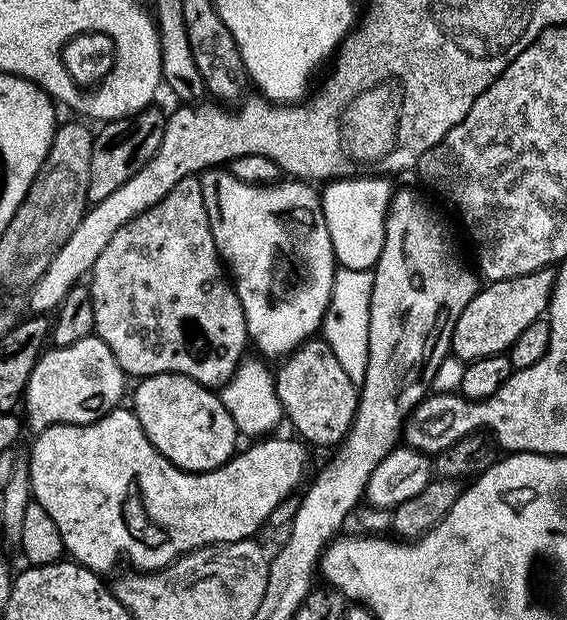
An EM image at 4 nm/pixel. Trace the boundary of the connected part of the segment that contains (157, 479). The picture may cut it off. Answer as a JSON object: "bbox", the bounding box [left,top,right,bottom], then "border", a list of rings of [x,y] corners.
{"bbox":[28,406,307,574],"border":[[[119,406],[104,414],[99,420],[93,420],[90,424],[57,424],[48,426],[43,432],[37,433],[33,437],[34,445],[30,448],[28,463],[30,465],[30,491],[33,503],[44,506],[48,514],[52,517],[52,522],[56,522],[56,530],[60,530],[60,538],[66,547],[65,555],[75,564],[80,564],[84,568],[99,574],[107,574],[118,564],[118,559],[130,559],[129,567],[140,572],[157,572],[159,568],[166,568],[173,560],[183,556],[186,552],[195,552],[197,548],[207,548],[210,544],[227,544],[237,540],[249,540],[255,535],[254,531],[258,527],[265,525],[269,515],[276,506],[289,496],[295,495],[298,483],[303,483],[302,475],[306,472],[306,451],[307,445],[301,439],[294,440],[268,440],[272,438],[262,438],[251,448],[243,447],[227,464],[222,464],[211,472],[184,472],[177,468],[152,442],[148,442],[148,434],[144,434],[144,426],[136,418],[136,414],[129,407]]]}

